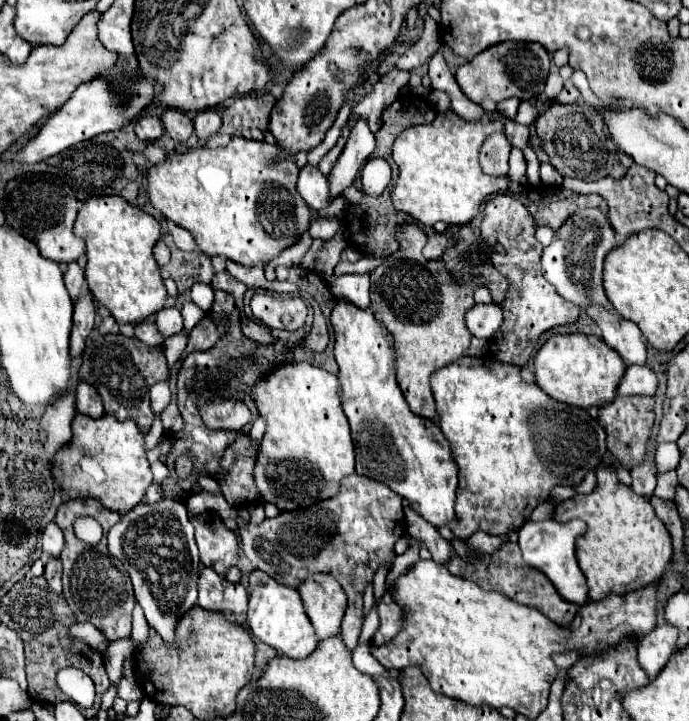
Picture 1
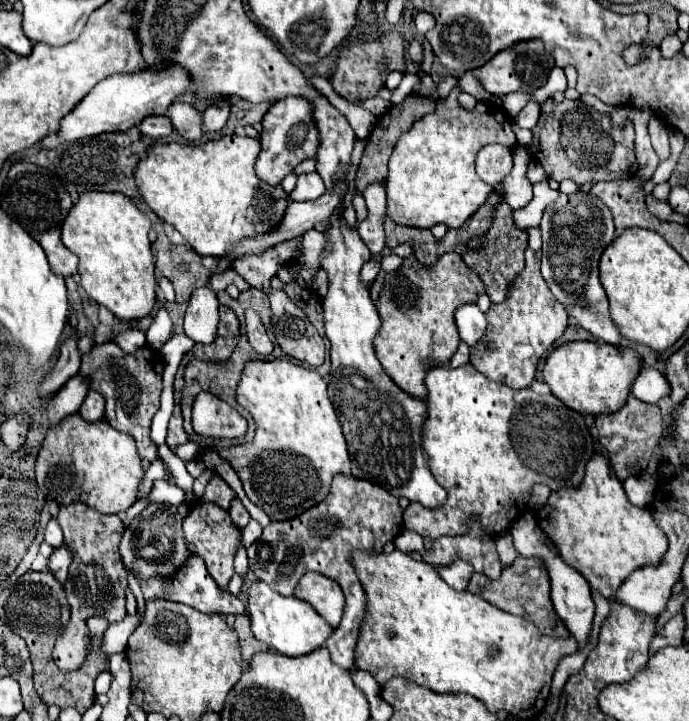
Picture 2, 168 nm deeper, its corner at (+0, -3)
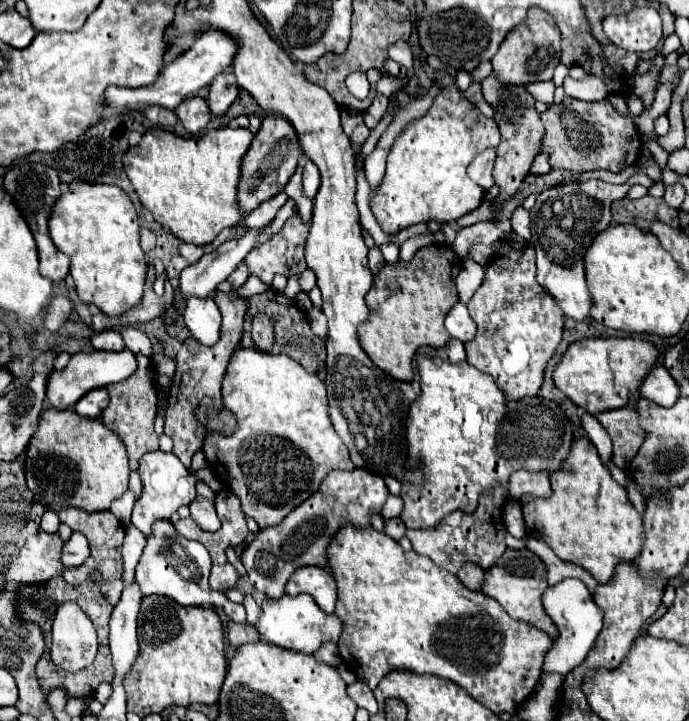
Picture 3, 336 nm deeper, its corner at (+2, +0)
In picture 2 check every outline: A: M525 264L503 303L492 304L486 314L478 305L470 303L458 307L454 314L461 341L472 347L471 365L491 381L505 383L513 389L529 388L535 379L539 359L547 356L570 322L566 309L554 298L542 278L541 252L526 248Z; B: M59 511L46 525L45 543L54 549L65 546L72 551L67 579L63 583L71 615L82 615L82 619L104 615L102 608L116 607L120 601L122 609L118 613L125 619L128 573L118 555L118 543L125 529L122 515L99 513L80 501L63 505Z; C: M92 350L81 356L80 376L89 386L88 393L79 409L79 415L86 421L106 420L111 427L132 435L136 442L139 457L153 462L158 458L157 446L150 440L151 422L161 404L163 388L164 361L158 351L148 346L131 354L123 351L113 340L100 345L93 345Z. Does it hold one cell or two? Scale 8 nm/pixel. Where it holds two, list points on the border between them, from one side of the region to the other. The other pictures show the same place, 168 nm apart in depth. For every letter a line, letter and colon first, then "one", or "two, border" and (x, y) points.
A: two, border (486, 314), (486, 330), (472, 347)
B: two, border (56, 518), (62, 531), (63, 545)
C: two, border (89, 389), (96, 390), (104, 399), (104, 418)

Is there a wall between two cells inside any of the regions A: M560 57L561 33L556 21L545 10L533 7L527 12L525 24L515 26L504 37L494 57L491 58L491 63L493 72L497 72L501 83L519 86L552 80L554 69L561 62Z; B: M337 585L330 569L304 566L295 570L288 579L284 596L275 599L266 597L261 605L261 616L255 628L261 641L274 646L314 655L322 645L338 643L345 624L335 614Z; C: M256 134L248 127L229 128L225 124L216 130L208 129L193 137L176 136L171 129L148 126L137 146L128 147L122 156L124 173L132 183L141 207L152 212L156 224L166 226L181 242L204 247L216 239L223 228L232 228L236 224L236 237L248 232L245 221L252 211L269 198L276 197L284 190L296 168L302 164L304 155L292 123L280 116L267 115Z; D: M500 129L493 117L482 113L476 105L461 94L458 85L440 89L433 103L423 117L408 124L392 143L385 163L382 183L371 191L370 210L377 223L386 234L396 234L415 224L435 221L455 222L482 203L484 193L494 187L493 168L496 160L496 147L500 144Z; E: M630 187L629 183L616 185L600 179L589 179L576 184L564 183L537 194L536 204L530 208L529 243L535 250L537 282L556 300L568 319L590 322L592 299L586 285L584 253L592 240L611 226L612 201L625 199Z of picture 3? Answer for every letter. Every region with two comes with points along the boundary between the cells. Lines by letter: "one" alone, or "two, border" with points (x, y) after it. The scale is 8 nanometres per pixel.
A: one
B: two, border (284, 593), (295, 595), (305, 592), (324, 611), (334, 613)
C: two, border (255, 134), (239, 164), (239, 179), (235, 192), (240, 215), (237, 223)
D: two, border (494, 148), (486, 147), (481, 150), (466, 169), (467, 175), (485, 190)
E: one

